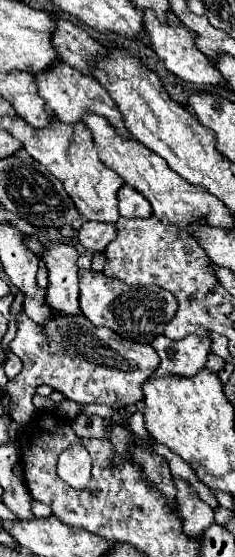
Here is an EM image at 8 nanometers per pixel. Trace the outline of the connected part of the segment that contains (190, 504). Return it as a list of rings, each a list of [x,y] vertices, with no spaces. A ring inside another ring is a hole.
[[[173,478],[177,486],[177,508],[179,516],[183,518],[183,530],[189,536],[201,536],[213,524],[213,510],[199,498],[195,488],[183,478]]]

